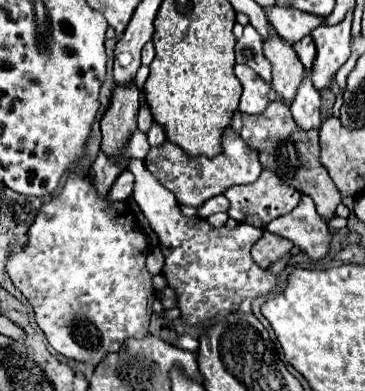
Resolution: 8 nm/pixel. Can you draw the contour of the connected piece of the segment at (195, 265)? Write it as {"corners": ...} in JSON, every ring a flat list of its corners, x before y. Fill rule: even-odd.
{"corners":[[132,159,128,167,134,177,134,201,148,219,152,231,164,249,162,275,176,291,176,303,180,309,180,321,186,325,200,325,212,321,220,313,236,311,244,299,264,297,276,291,280,277,268,269,258,267,252,261,250,249,262,237,262,229,238,223,238,227,212,227,206,219,184,217,172,191,162,187,154,175,144,167,144,161]]}

